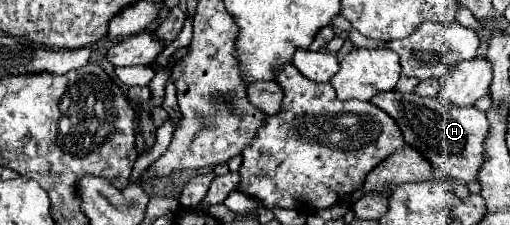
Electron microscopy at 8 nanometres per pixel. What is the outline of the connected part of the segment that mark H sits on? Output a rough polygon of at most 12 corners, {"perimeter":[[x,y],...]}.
{"perimeter":[[396,90],[370,102],[406,144],[466,184],[490,132],[474,106]]}

